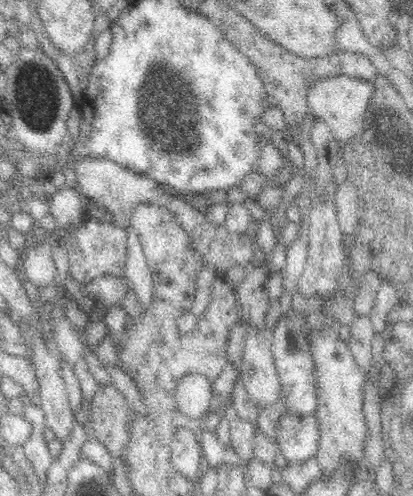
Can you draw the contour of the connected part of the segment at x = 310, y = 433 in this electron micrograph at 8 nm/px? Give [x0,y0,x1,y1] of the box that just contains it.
[275,415,319,467]

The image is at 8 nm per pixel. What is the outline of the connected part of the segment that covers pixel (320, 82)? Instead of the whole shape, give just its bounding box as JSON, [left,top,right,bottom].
[306,74,372,146]

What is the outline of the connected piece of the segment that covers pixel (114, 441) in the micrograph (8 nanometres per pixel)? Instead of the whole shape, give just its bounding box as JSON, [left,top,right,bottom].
[86,386,133,458]

